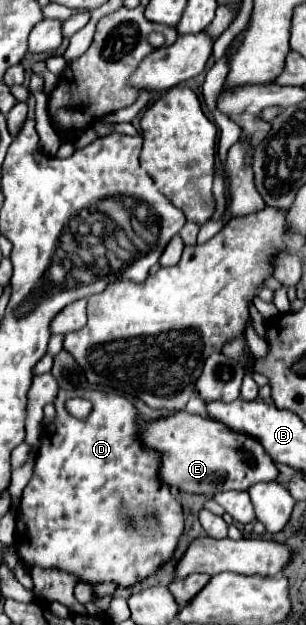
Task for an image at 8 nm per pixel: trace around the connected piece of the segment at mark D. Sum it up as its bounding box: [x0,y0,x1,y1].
[17,390,183,586]

